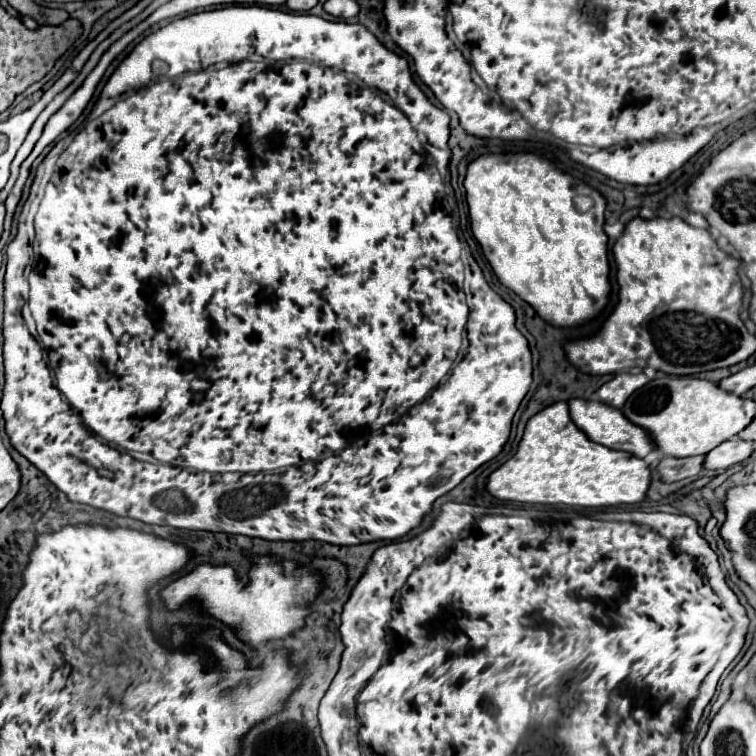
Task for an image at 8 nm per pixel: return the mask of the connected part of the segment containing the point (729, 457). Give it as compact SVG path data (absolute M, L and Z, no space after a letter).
M731 438L729 442L723 442L721 446L713 448L703 462L705 470L725 470L737 462L747 460L753 454L753 444L745 442L741 438Z

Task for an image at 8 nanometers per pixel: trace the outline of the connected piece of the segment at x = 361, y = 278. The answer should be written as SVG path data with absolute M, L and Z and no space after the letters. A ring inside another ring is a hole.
M229 6L229 8L219 8L219 10L205 10L205 12L197 12L197 14L191 14L191 16L185 16L185 18L179 18L179 20L173 20L173 22L169 22L169 24L167 24L167 26L163 26L163 28L159 28L159 30L157 30L157 32L153 32L153 34L149 34L149 36L147 36L147 38L143 38L143 40L141 40L141 42L139 42L139 44L137 44L137 46L135 46L135 48L133 48L133 50L131 50L131 52L129 52L129 56L127 56L127 58L125 58L125 60L123 60L123 62L121 62L121 64L119 64L119 66L117 66L117 70L115 70L115 72L113 72L113 74L111 74L111 78L109 78L109 80L107 80L107 84L105 84L105 88L103 88L103 92L101 92L101 96L107 96L107 97L100 97L100 96L99 96L99 98L98 98L98 100L97 100L97 101L96 101L96 103L95 103L95 105L94 105L94 107L93 107L93 109L92 109L92 112L91 112L91 114L90 114L90 117L89 117L89 118L91 118L91 119L92 119L92 120L89 120L89 122L87 122L87 124L85 124L85 126L83 126L83 128L81 128L81 130L78 130L78 131L79 131L79 132L77 132L77 131L76 131L76 132L73 132L73 133L71 133L71 134L69 134L69 135L68 135L68 136L67 136L67 137L66 137L66 138L64 138L64 139L62 139L62 140L60 140L60 141L59 141L59 142L57 142L57 143L56 143L56 145L55 145L55 146L54 146L54 147L53 147L53 149L52 149L52 150L51 150L51 151L50 151L50 152L49 152L49 153L48 153L48 154L47 154L47 156L46 156L46 157L45 157L45 158L44 158L44 160L43 160L43 161L42 161L42 162L41 162L41 164L40 164L40 165L39 165L39 167L38 167L38 169L37 169L37 172L36 172L36 176L35 176L35 179L34 179L34 181L33 181L33 183L32 183L32 185L31 185L31 188L30 188L30 194L29 194L29 197L28 197L28 199L27 199L27 200L26 200L26 201L25 201L25 203L24 203L24 205L23 205L23 207L22 207L22 211L21 211L21 214L20 214L20 216L19 216L19 218L18 218L18 226L17 226L17 234L16 234L16 236L15 236L15 238L13 238L13 241L12 241L12 242L10 242L10 243L9 243L9 244L8 244L8 246L7 246L7 274L5 274L5 290L3 290L3 296L5 296L5 310L3 310L3 368L5 368L5 386L3 386L3 398L1 398L1 410L3 410L3 418L5 418L5 430L7 430L7 434L9 434L9 438L11 438L11 446L13 446L13 448L15 448L15 450L17 450L17 452L21 452L21 454L23 454L23 456L25 456L25 458L27 458L27 460L29 460L29 462L31 462L31 464L35 464L35 466L37 466L37 468L39 468L39 470L41 470L41 472L43 472L43 474L45 474L45 476L47 476L47 478L49 478L49 480L51 480L51 482L53 482L53 484L55 484L55 486L57 486L57 488L59 488L59 490L61 490L61 492L63 492L63 494L65 494L65 496L67 496L67 498L69 498L69 500L73 500L73 502L81 502L81 504L89 504L89 506L93 506L93 508L101 508L101 510L107 510L107 512L113 512L113 514L117 514L117 516L129 516L129 518L135 518L135 520L141 520L141 522L147 522L147 524L167 524L167 526L175 526L175 528L185 528L185 530L209 530L209 532L227 532L227 534L243 534L243 536L251 536L251 538L265 538L265 540L297 540L297 542L303 542L303 540L309 540L309 538L311 538L311 540L323 540L323 542L329 542L329 544L339 544L339 546L353 546L353 544L363 544L363 542L375 542L375 540L397 540L397 538L401 538L401 536L405 536L405 534L407 534L407 532L409 532L409 530L411 530L411 528L415 528L415 526L419 526L419 522L421 522L421 518L423 518L423 516L425 516L425 514L427 514L427 512L429 512L429 510L431 510L431 504L433 504L433 502L435 502L435 500L437 500L437 498L439 498L439 496L443 496L443 494L447 494L447 492L449 492L449 490L453 490L453 488L455 488L455 486L457 486L457 484L459 484L459 482L461 482L461 480L463 480L463 478L467 478L467 476L469 476L469 474L471 474L471 472L473 472L473 470L475 470L475 468L479 468L479 466L481 466L481 464L485 464L485 462L487 462L487 460L491 460L491 458L495 458L495 456L497 456L497 454L499 454L499 452L501 452L501 448L503 448L503 444L505 444L505 442L507 442L507 438L509 438L509 432L511 432L511 420L513 420L513 416L515 416L515 412L517 412L517 408L519 408L519 404L521 404L521 400L523 400L523 398L525 398L525 394L527 394L527 390L529 390L529 386L531 386L531 370L533 370L533 366L531 366L531 350L529 350L529 346L527 346L527 338L525 338L525 336L523 336L523 334L521 334L521 332L519 332L519 330L517 330L517 328L515 328L515 312L513 312L513 308L511 308L511 306L509 306L509 304L507 304L507 302L505 302L505 300L503 300L503 298L501 298L501 296L499 296L499 294L495 294L495 292L493 292L493 290L491 290L491 286L489 286L489 284L487 284L487 282L485 282L485 278L483 278L483 272L481 272L481 268L479 268L479 266L477 266L477 262L470 262L470 260L471 260L471 258L473 258L473 256L472 256L472 255L471 255L471 253L470 253L470 250L469 250L469 247L465 247L465 250L464 250L464 249L463 249L463 251L461 251L461 249L462 249L462 242L461 242L461 244L459 244L459 240L460 240L460 238L457 238L457 235L458 235L458 233L457 233L457 232L456 232L456 228L455 228L455 227L454 227L454 228L453 228L453 222L452 222L452 219L451 219L451 216L450 216L450 212L451 212L451 210L453 210L453 208L454 208L454 206L456 206L456 203L455 203L455 199L454 199L454 192L453 192L453 199L452 199L452 200L450 200L450 201L446 201L446 199L445 199L445 196L446 196L446 186L447 186L447 183L450 183L450 174L449 174L449 170L447 170L447 164L449 164L449 158L451 158L451 150L449 150L449 146L447 146L447 140L449 140L449 114L447 114L447 112L445 112L445 110L441 110L441 108L437 108L437 106L433 106L433 104L431 104L431 102L429 102L429 98L427 98L427 96L425 96L425 94L423 94L423 92L421 92L421 88L419 88L419 86L417 86L417 84L415 84L415 82L413 82L413 76L411 76L411 70L409 70L409 62L407 62L407 60L405 60L405 58L403 58L403 56L399 56L399 54L395 54L395 52L391 52L391 50L387 50L387 48L385 48L385 46L383 46L383 44L381 44L381 42L379 42L379 40L377 40L377 38L375 38L375 36L373 36L373 34L371 34L371 32L369 32L369 30L367 30L367 28L365 28L365 26L363 26L363 24L347 24L347 22L329 22L329 20L323 20L323 18L322 18L322 17L319 17L319 16L315 16L315 15L313 15L313 14L308 14L308 13L298 13L298 14L297 14L297 13L294 13L294 12L285 12L285 11L281 11L281 10L278 10L278 9L272 9L272 8L269 8L269 7L267 7L267 6ZM253 54L259 54L259 56L265 56L265 58L273 58L273 60L287 60L287 62L283 62L283 64L267 64L267 62L253 62L253 60L247 60L247 58L249 58L249 56L253 56ZM217 62L231 62L231 64L229 64L229 66L225 66L225 68L213 68L213 70L203 70L203 68L209 68L209 66L213 66L213 64L217 64ZM347 72L351 72L351 74L357 74L357 76L359 76L359 78L361 78L361 80L365 80L365 82L367 82L367 84L369 84L369 86L375 86L375 87L374 87L374 88L373 88L373 87L369 87L369 86L366 86L366 85L365 85L365 84L364 84L364 83L363 83L363 82L361 82L361 81L360 81L360 79L359 79L359 78L357 78L357 79L354 79L354 80L349 80L349 78L347 78L347 76L345 76L345 74L347 74ZM376 90L378 90L378 91L379 91L379 92L380 92L380 93L381 93L381 95L382 95L382 97L381 97L381 98L377 98L377 94L373 94L373 93L376 93ZM319 134L321 134L321 136L329 136L329 142L333 142L333 144L335 144L335 142L337 142L337 146L339 146L339 152L337 152L337 146L333 146L333 144L327 144L327 138L321 138L321 136L319 136ZM35 324L37 324L37 332L39 332L39 338L41 338L41 344L42 344L42 347L43 347L43 348L42 348L42 347L41 347L41 346L40 346L40 344L39 344L39 343L38 343L38 342L37 342L37 340L36 340L36 339L35 339L35 337L34 337L34 336L33 336L33 335L32 335L32 334L31 334L31 332L30 332L30 331L36 331L36 325L35 325ZM44 350L46 350L46 352L47 352L47 358L48 358L48 360L49 360L49 366L50 366L50 368L51 368L51 370L53 370L53 376L51 376L51 372L49 372L49 366L47 366L47 364L45 364L45 360L44 360Z

